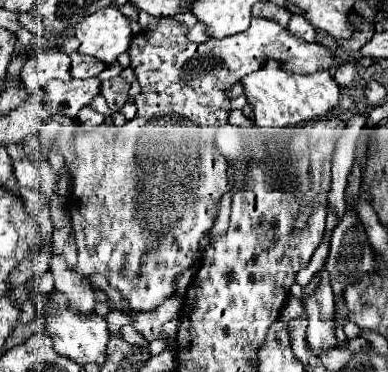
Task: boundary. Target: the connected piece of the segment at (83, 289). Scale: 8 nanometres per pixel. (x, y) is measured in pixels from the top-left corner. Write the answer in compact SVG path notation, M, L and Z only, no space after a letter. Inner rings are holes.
M57 254L51 256L49 268L55 276L55 290L63 292L69 298L69 306L79 314L91 314L97 304L97 288L91 284L91 280L73 270L67 270L65 260Z

